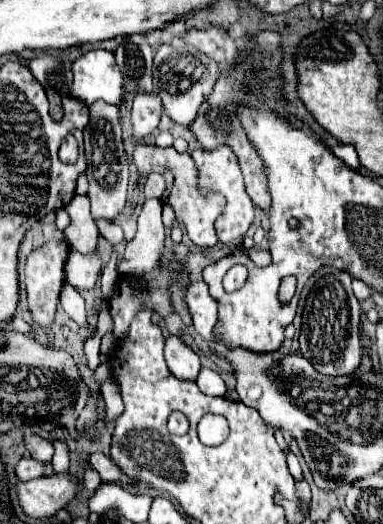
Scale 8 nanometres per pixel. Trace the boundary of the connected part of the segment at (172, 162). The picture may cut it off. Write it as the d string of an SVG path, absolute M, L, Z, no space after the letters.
M136 145L136 149L134 149L134 165L138 167L140 175L144 175L144 177L154 173L154 171L158 171L158 173L162 173L166 177L168 187L166 187L166 193L164 193L162 201L170 203L174 207L176 221L186 227L190 239L198 247L206 249L206 247L214 247L218 243L214 221L222 213L222 203L214 203L214 201L222 201L222 197L196 193L198 191L196 189L198 169L196 169L196 163L192 161L190 153L178 153L176 149L160 149L156 145Z

